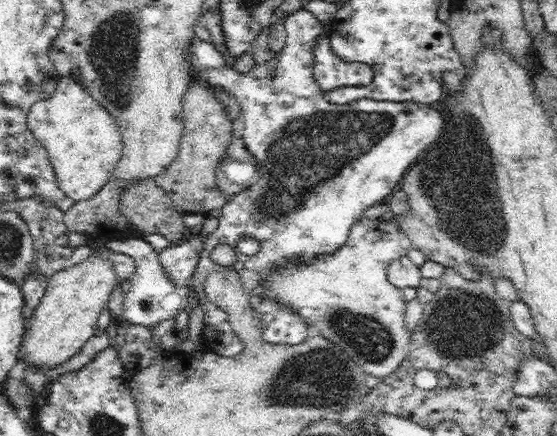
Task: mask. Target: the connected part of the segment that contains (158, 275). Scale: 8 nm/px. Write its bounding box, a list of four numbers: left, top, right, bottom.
[106,237,196,328]

